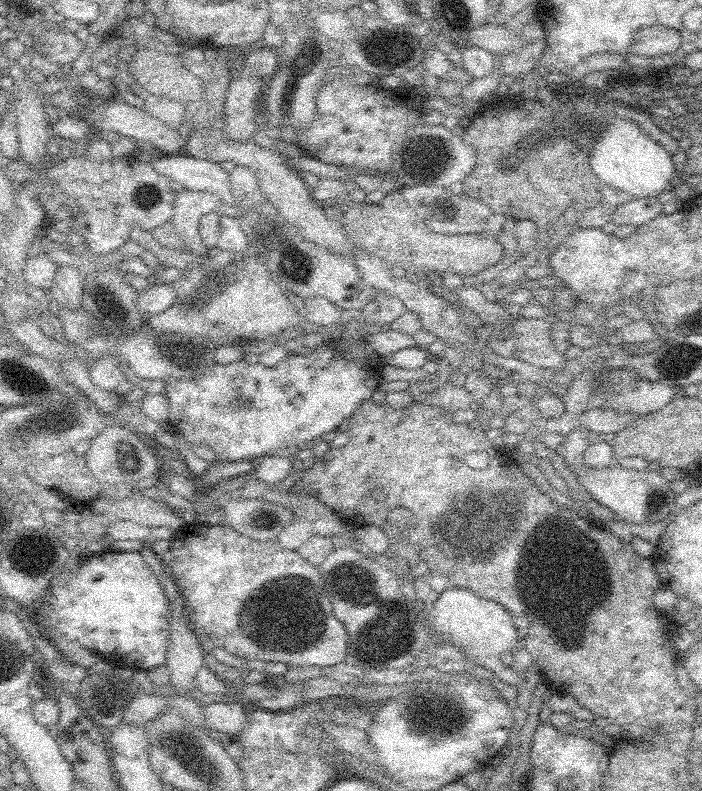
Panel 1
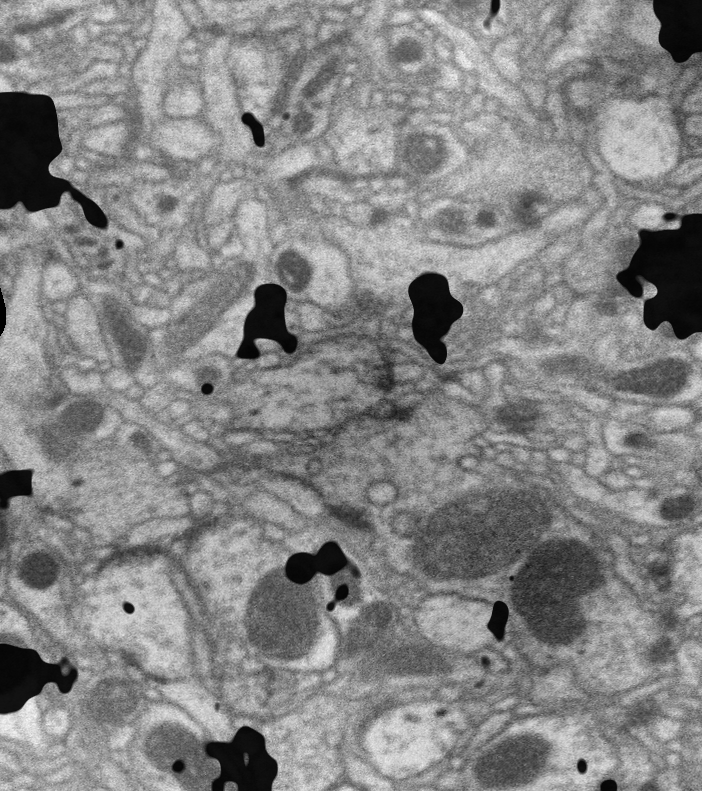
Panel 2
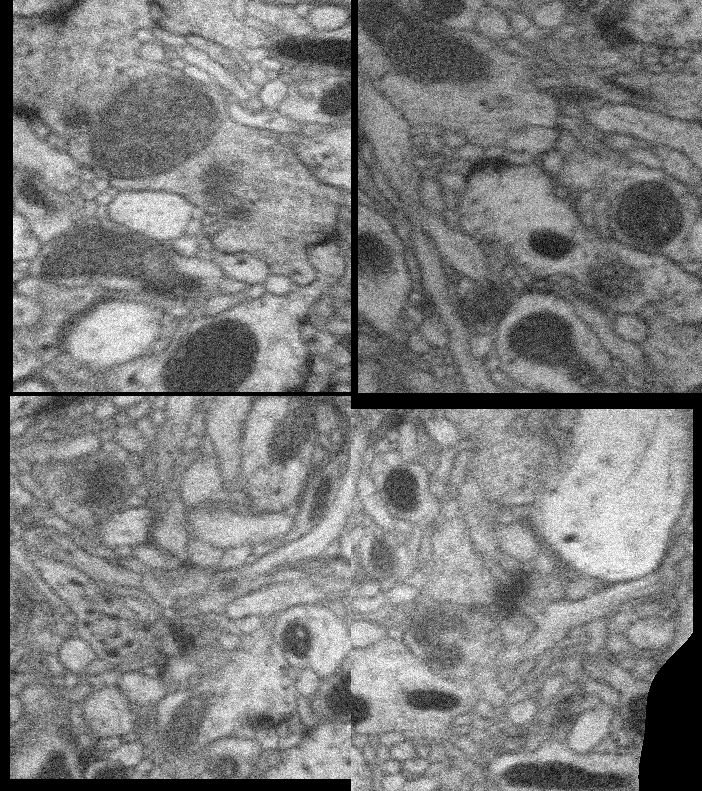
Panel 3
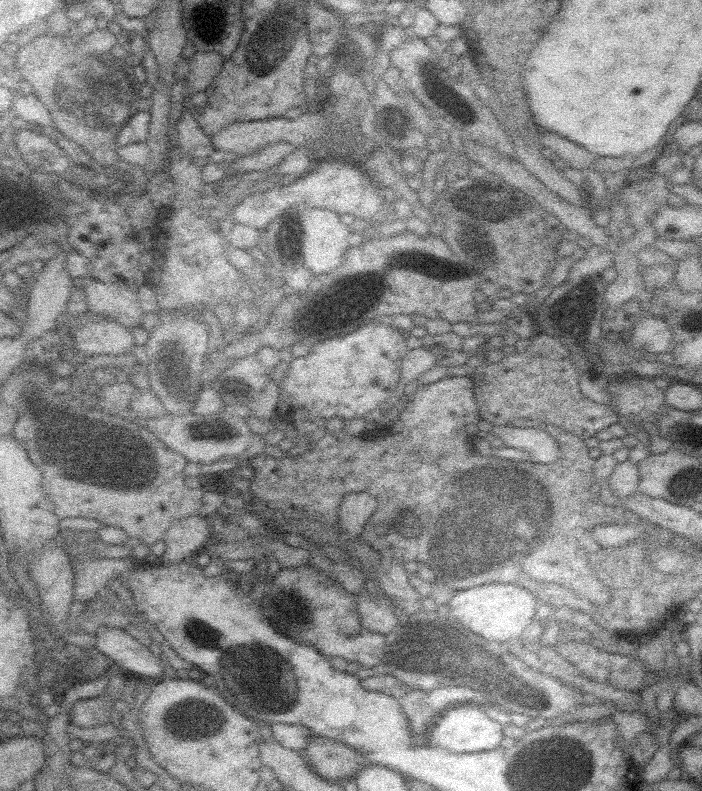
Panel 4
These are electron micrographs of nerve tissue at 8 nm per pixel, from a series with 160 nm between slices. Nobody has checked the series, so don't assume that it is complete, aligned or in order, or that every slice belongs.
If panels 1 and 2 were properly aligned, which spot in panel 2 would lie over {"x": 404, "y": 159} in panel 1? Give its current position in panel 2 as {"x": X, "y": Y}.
{"x": 411, "y": 164}

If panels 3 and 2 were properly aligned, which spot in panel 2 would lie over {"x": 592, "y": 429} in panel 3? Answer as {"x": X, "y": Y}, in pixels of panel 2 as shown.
{"x": 613, "y": 21}

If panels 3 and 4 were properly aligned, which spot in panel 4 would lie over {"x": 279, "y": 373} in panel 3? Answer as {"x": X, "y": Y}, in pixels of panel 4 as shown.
{"x": 608, "y": 781}

